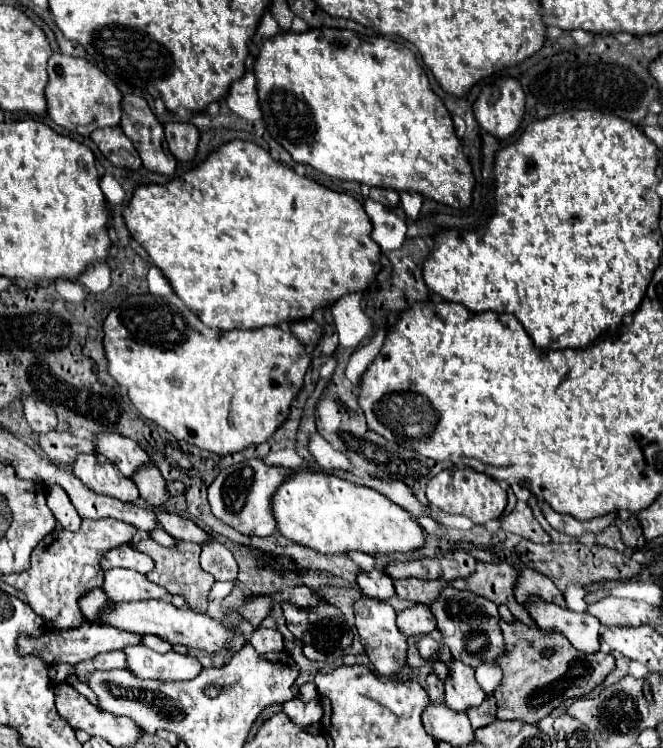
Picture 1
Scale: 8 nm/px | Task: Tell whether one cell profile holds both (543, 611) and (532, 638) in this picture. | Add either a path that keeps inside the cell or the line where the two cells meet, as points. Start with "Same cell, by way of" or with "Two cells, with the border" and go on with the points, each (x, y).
Two cells, with the border (536, 627), (540, 631), (542, 631), (542, 633), (562, 634), (577, 650), (585, 652), (585, 654), (592, 654), (599, 651)

